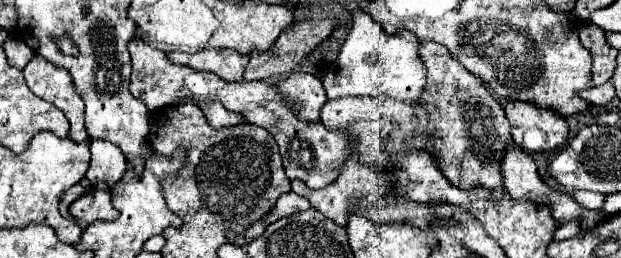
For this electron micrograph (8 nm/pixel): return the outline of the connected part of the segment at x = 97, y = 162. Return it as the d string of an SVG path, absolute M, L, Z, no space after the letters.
M92 140L90 150L92 150L92 160L86 178L90 180L92 186L110 190L126 172L128 168L126 160L116 146L102 140Z

